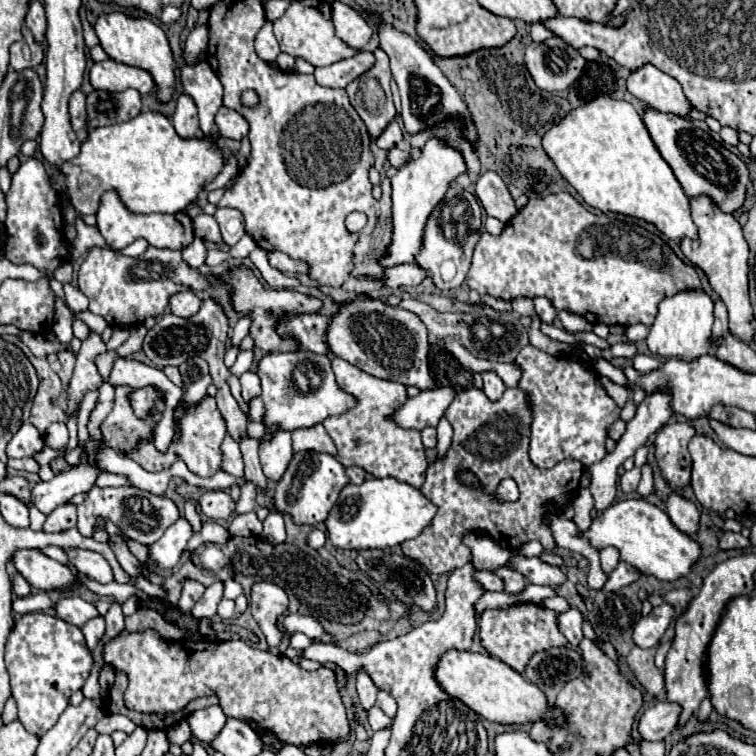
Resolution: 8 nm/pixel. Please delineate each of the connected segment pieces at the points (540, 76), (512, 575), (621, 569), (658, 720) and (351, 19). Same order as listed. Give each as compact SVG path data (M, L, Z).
M561 38L531 42L525 50L525 66L541 90L565 90L583 72L587 60Z
M497 568L495 572L505 580L505 592L511 592L511 594L521 592L521 590L525 588L525 584L527 584L527 582L523 580L523 576L517 576L515 570L509 570L509 568Z
M619 562L619 566L609 574L609 578L607 578L607 582L605 582L605 586L601 590L603 592L615 592L615 590L635 582L639 576L641 576L641 572L637 572L631 564Z
M657 702L647 708L639 720L637 732L643 740L665 740L677 726L677 716L681 708L669 702Z
M335 2L331 14L333 14L333 26L337 38L343 40L349 48L361 50L369 42L373 28L369 28L369 22L365 20L365 16L361 16L359 10Z

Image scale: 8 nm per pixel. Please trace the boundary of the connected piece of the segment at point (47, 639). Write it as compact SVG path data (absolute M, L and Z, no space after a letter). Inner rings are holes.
M33 612L23 614L15 622L5 648L5 666L11 676L11 692L17 702L19 722L27 732L43 736L69 706L71 694L81 690L91 672L93 658L77 626L49 614Z

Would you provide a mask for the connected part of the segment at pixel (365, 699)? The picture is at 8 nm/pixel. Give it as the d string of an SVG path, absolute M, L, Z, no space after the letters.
M365 672L357 674L357 698L365 712L369 712L375 706L377 688L373 688L373 682L369 680L369 676L365 676Z

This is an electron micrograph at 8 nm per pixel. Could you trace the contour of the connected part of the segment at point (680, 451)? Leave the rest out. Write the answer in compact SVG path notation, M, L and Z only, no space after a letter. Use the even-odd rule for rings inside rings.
M669 422L655 436L655 460L669 488L681 490L691 484L691 456L687 450L695 430L687 422Z

